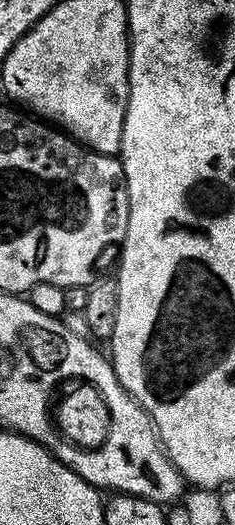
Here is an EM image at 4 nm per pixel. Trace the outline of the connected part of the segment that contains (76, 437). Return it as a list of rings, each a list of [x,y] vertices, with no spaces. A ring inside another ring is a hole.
[[[66,374],[54,380],[46,390],[45,415],[48,432],[52,438],[65,442],[66,446],[87,456],[94,456],[111,442],[110,432],[106,428],[106,404],[98,392],[98,384],[83,374]]]

